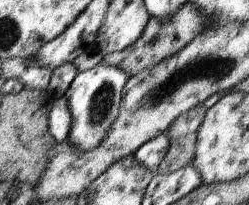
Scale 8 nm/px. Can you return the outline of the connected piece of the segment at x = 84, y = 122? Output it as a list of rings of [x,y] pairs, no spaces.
[[[102,60],[93,69],[78,73],[64,96],[73,117],[71,132],[67,138],[74,146],[85,152],[99,145],[107,136],[107,131],[121,112],[122,97],[130,77],[129,72],[119,66],[110,65],[106,60]]]

